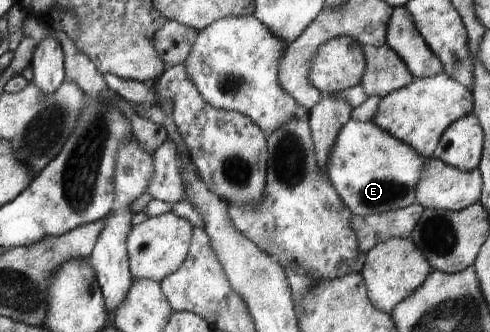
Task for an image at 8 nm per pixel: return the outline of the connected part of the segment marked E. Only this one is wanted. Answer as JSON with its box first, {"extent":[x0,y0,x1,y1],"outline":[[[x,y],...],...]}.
{"extent":[328,118,429,216],"outline":[[[353,118],[342,126],[328,158],[328,179],[353,216],[390,213],[416,204],[417,184],[429,168],[429,158],[422,157],[410,144],[398,140],[374,122]]]}

